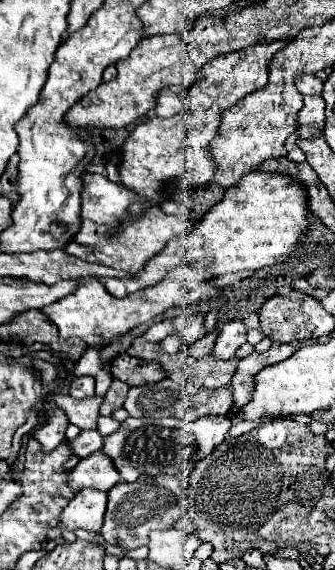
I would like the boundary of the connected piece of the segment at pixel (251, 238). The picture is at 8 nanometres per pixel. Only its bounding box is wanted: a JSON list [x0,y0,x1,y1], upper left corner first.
[102,173,308,297]

